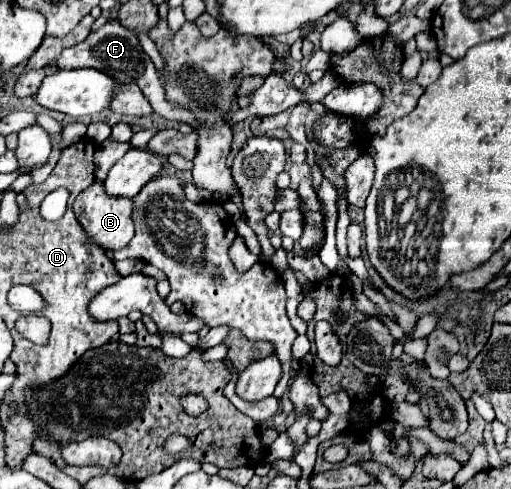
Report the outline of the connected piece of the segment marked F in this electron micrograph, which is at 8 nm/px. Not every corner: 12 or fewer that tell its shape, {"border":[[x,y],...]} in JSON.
{"border":[[116,19],[52,61],[136,83],[152,109],[194,127],[164,97],[152,59]]}

